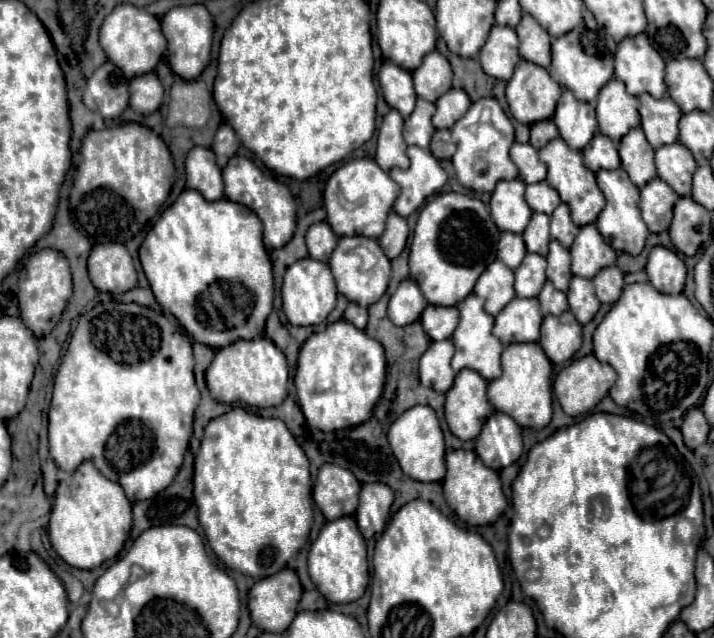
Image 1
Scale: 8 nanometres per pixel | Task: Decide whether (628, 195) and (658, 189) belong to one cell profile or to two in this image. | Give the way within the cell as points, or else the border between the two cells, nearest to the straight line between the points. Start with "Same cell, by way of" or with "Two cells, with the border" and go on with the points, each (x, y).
Two cells, with the border (639, 189), (639, 207), (642, 213), (642, 218), (644, 219), (644, 222), (646, 223), (646, 226), (650, 229), (651, 233)

